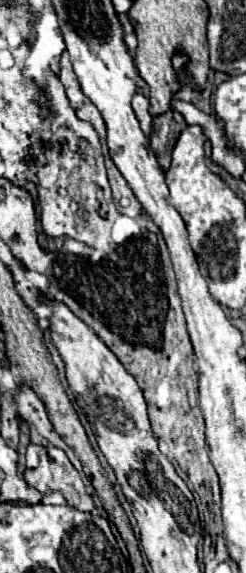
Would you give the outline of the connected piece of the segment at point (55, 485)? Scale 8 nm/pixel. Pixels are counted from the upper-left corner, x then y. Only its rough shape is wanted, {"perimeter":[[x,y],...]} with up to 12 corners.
{"perimeter":[[43,447],[23,479],[43,495],[63,493],[69,505],[95,507],[63,449]]}

